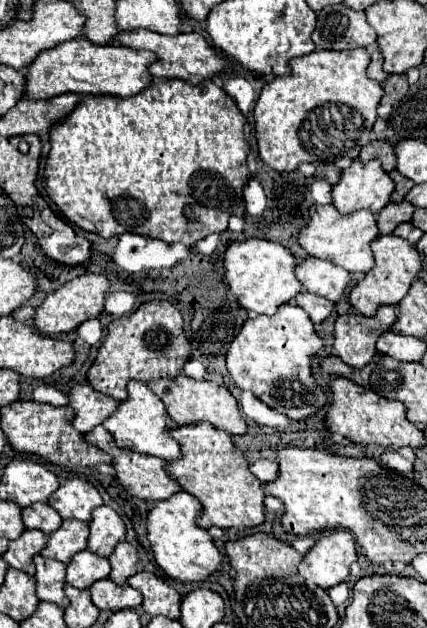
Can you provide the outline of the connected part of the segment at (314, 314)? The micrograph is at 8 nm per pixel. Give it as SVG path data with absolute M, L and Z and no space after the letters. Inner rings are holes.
M301 292L297 298L295 298L297 306L301 306L303 310L307 310L307 314L311 316L311 320L315 324L321 324L335 308L333 302L317 296L317 294L309 294L309 292Z

